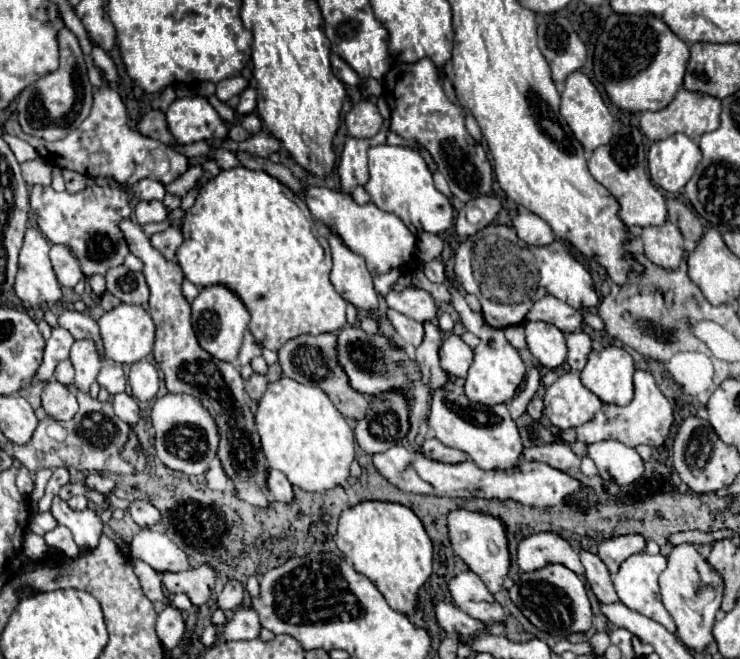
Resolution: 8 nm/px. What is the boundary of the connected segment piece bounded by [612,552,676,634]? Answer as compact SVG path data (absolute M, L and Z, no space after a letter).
M638 552L638 554L632 554L628 560L624 560L624 564L620 566L618 574L612 578L612 584L616 588L616 594L618 598L630 608L630 610L636 610L648 618L654 618L656 622L660 622L668 632L676 632L676 624L672 620L672 616L668 614L668 610L664 608L662 600L660 600L660 588L658 588L658 576L660 572L666 568L666 558L662 554L656 554L656 556L650 556L646 552Z

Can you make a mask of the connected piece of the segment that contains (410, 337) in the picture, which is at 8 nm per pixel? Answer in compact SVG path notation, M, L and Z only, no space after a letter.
M388 310L388 320L392 322L392 326L396 328L398 336L404 340L404 344L412 344L414 348L422 344L422 338L424 338L424 328L420 322L396 312L396 310Z

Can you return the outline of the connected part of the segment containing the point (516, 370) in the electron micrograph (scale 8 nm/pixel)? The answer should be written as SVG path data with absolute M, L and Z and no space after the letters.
M450 286L448 290L450 290L450 296L452 296L452 306L460 314L460 320L466 326L466 330L474 332L482 340L474 348L474 362L472 362L472 366L468 370L468 376L466 376L464 394L468 396L468 400L472 400L476 404L484 404L484 406L496 406L496 404L510 402L514 398L514 394L516 394L516 388L524 380L524 374L526 374L524 362L520 360L516 348L504 338L504 330L490 328L482 314L472 312L468 308L468 304L466 304L466 300L464 300L460 290L456 290L454 286Z

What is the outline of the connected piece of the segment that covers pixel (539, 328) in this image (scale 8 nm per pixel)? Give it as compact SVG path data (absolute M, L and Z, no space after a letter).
M528 322L526 344L540 366L556 370L566 360L566 336L548 322Z

